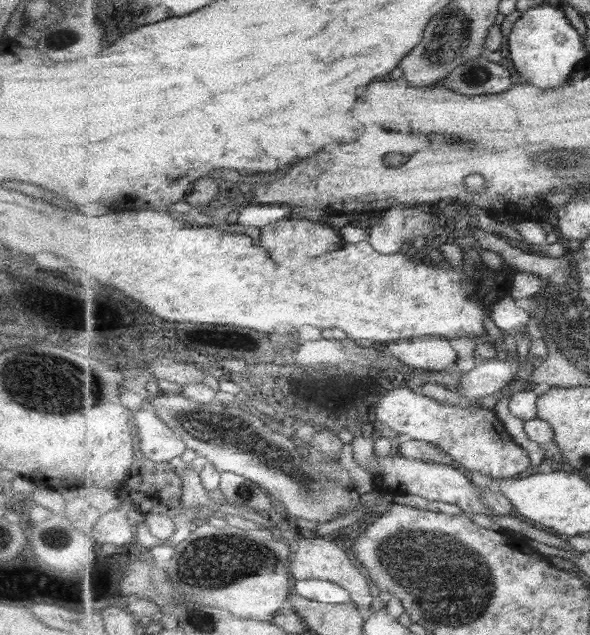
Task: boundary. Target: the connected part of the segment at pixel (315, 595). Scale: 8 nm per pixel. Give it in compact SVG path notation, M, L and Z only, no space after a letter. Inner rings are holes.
M319 579L296 580L293 583L293 592L325 604L341 605L351 601L348 590L333 582Z

